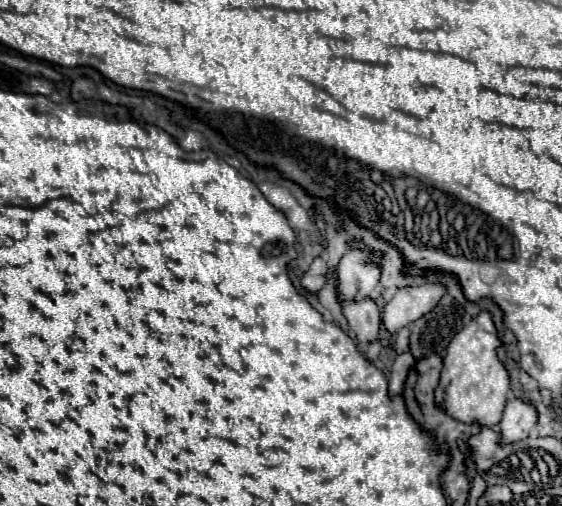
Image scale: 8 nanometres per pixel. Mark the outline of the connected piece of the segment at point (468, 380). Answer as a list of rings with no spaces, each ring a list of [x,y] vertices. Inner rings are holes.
[[[482,311],[476,315],[462,331],[454,335],[446,349],[444,369],[440,375],[440,385],[436,389],[436,401],[446,407],[446,411],[462,423],[480,423],[484,427],[494,427],[502,419],[504,405],[510,391],[508,369],[496,355],[496,349],[502,347],[498,331],[494,327],[492,315]]]

